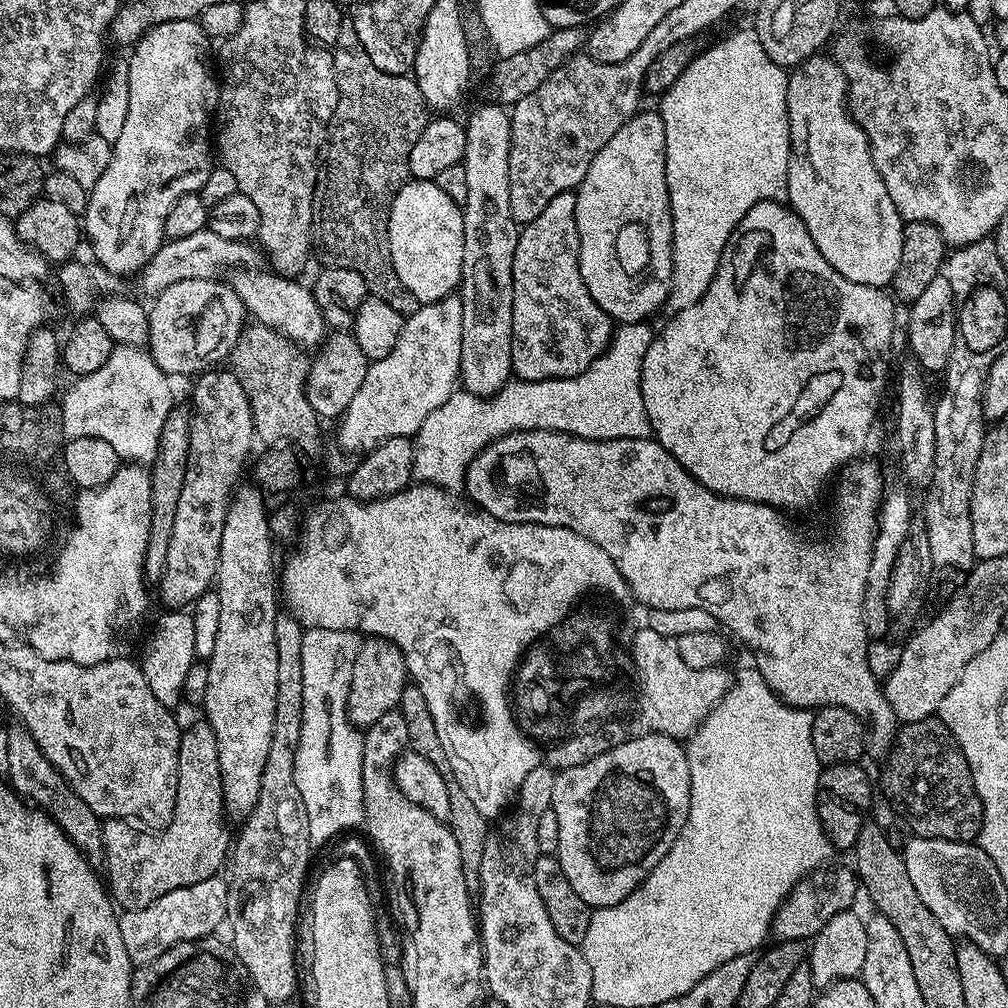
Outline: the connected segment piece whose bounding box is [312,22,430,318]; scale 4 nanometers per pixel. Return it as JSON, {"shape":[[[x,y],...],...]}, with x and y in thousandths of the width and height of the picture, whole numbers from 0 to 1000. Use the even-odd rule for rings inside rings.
{"shape":[[[343,22],[335,34],[335,42],[329,52],[329,61],[337,96],[327,130],[323,135],[323,154],[320,156],[319,166],[313,173],[313,191],[310,201],[312,250],[321,257],[322,263],[351,268],[359,272],[359,280],[363,280],[368,293],[379,296],[383,304],[395,308],[397,313],[404,315],[413,311],[415,300],[411,292],[407,292],[407,288],[399,284],[391,268],[391,260],[387,256],[385,221],[387,204],[395,188],[407,175],[405,170],[407,149],[411,149],[411,141],[415,141],[415,133],[419,133],[419,129],[425,124],[427,111],[408,74],[383,73],[375,69],[371,62],[367,62],[367,54],[359,50],[359,42],[355,42],[355,34],[348,22]]]}

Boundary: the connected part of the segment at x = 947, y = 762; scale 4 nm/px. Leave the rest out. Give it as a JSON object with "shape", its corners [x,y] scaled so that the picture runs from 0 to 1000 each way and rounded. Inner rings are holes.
{"shape":[[[929,710],[903,716],[890,725],[881,748],[881,759],[877,762],[877,786],[901,816],[905,829],[953,832],[957,835],[971,830],[972,818],[976,815],[976,797],[964,779],[962,760],[943,722]]]}

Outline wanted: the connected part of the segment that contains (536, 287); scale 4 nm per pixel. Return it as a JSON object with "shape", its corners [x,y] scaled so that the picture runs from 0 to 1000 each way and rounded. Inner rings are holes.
{"shape":[[[570,189],[546,196],[542,208],[516,226],[514,244],[510,248],[510,323],[508,324],[508,367],[517,377],[557,377],[577,371],[603,346],[609,319],[585,296],[575,271],[575,241],[571,223]]]}

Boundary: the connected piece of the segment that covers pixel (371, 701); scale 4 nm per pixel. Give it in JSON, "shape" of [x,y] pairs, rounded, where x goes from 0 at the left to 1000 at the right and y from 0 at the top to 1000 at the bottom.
{"shape":[[[365,633],[358,638],[351,653],[351,665],[347,669],[345,686],[345,714],[354,723],[375,716],[379,708],[390,705],[399,692],[399,685],[406,678],[405,662],[395,645],[385,635]]]}

